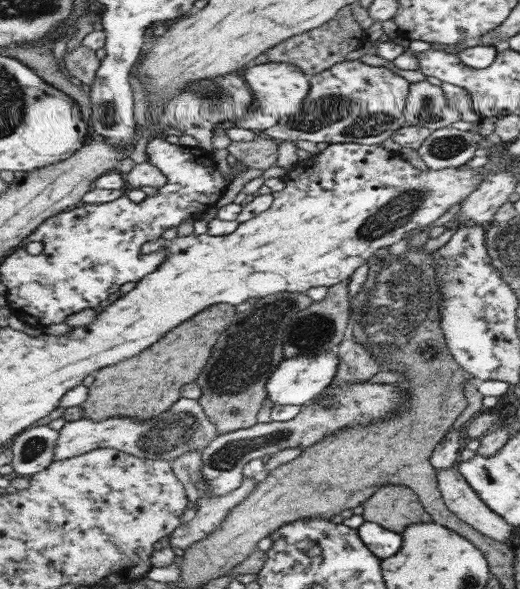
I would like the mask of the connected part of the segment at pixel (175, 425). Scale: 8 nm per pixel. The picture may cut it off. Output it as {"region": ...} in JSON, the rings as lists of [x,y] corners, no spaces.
{"region":[[[182,398],[168,412],[145,421],[130,417],[112,417],[104,422],[94,422],[86,417],[68,421],[62,427],[60,439],[56,443],[55,461],[80,456],[97,448],[116,448],[140,458],[167,460],[174,464],[181,455],[202,453],[217,438],[216,432],[219,430],[210,420],[201,402]]]}

